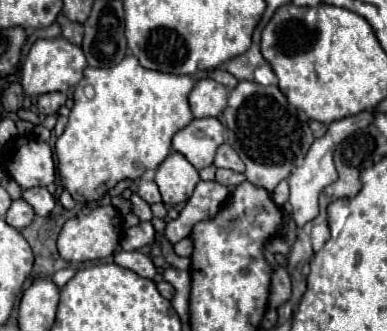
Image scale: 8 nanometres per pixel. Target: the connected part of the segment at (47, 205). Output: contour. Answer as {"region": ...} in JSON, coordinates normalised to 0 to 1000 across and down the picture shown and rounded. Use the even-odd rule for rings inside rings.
{"region":[[[78,568],[57,598],[88,628],[98,653],[124,653],[145,622],[145,598],[124,580],[124,568]]]}

